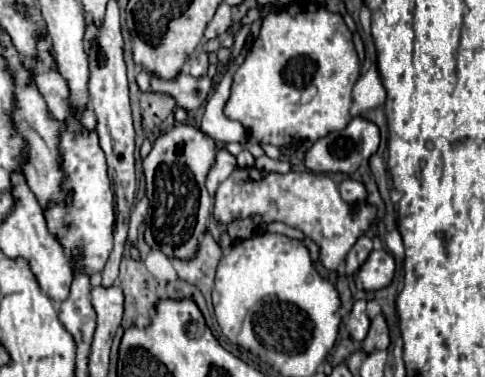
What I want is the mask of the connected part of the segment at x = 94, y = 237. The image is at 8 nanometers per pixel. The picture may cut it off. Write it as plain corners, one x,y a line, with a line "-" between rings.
62,127
60,135
60,151
62,151
62,165
66,169
66,183
64,187
74,191
72,201
62,207
50,203
44,211
48,221
50,233
58,237
66,255
74,255
78,247
84,249
82,259
78,265
84,267
88,275
100,271
112,251
112,231
114,231
114,193
106,175
106,159
98,145
96,131
90,133
70,133

